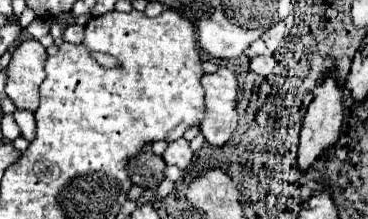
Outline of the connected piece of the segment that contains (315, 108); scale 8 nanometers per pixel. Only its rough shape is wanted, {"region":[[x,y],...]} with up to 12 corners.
{"region":[[319,83],[301,129],[299,173],[335,147],[343,87]]}

